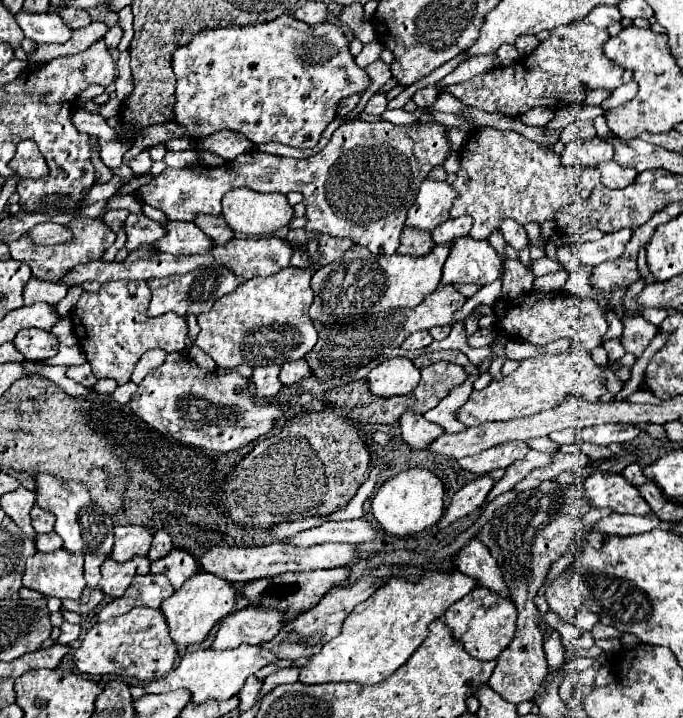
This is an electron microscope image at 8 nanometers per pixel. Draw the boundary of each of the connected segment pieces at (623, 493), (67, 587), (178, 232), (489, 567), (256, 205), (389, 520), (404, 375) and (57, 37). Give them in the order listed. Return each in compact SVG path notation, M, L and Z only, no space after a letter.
M593 472L585 484L581 500L595 508L611 508L619 514L647 514L649 504L641 498L637 488L619 474Z
M65 548L55 552L37 552L27 560L23 586L41 592L47 598L77 600L87 586L83 578L83 554L67 552Z
M165 222L167 234L151 244L153 252L169 252L173 256L181 254L201 254L213 248L213 240L205 236L201 228L185 222Z
M473 538L469 546L459 550L457 570L461 570L467 576L473 576L479 586L483 586L503 598L511 598L509 588L503 582L501 568L497 568L497 562L493 560L493 556L477 538Z
M241 188L223 196L223 218L235 232L249 236L273 234L285 228L293 216L293 206L283 194L259 194Z
M423 468L405 470L397 476L393 476L391 480L387 480L377 490L377 494L371 500L371 512L373 512L373 518L379 522L383 532L387 532L391 536L401 536L401 538L415 536L431 526L435 526L441 520L441 516L443 516L443 484L441 484L441 480L437 480L437 476L433 472L425 472Z
M387 358L369 372L367 382L369 392L379 398L403 396L415 390L419 382L419 370L407 358Z
M19 10L15 14L15 20L19 28L23 30L25 38L33 40L35 44L53 44L53 42L65 42L69 40L71 30L65 26L65 22L59 18L57 12L47 14L33 14Z

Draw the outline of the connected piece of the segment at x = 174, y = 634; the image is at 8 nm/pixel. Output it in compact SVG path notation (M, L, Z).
M201 572L201 574L191 576L169 600L163 600L159 610L163 612L163 616L165 616L167 624L169 624L169 634L173 638L173 642L181 644L181 646L191 646L191 644L203 642L207 638L207 634L211 632L211 628L221 618L231 614L233 604L235 604L233 584L221 580L221 578L213 576L213 574Z

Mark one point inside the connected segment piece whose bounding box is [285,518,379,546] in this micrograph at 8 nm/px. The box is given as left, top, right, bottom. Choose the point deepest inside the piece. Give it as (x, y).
(353, 531)

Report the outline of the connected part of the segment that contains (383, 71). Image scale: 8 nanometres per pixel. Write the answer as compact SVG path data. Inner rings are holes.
M375 60L373 64L369 64L369 66L365 68L365 72L369 74L371 84L369 84L369 88L365 90L365 94L361 96L361 100L355 110L353 110L351 114L348 114L347 118L349 118L349 120L354 119L355 116L363 112L369 98L371 98L373 94L377 94L379 88L381 88L389 78L391 78L391 68L389 68L385 62L381 62L381 60Z

